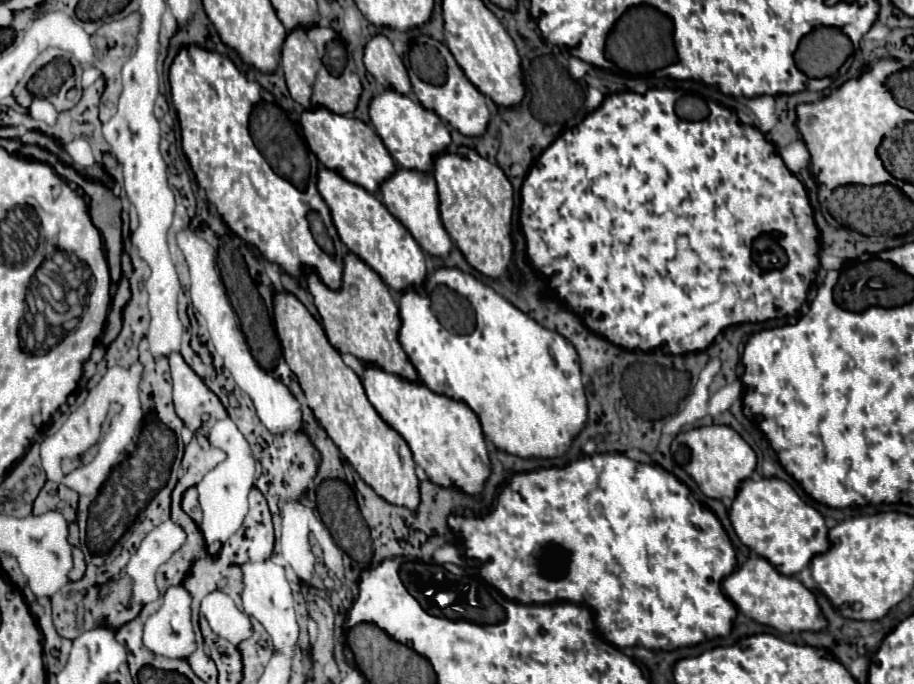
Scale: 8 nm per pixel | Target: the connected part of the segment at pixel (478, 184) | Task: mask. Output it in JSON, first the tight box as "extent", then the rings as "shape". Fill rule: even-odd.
{"extent":[432,147,514,277],"shape":[[[462,147],[462,155],[450,151],[440,153],[434,159],[432,173],[438,185],[442,223],[468,263],[488,277],[506,275],[512,257],[510,221],[514,201],[512,185],[504,171],[488,159],[480,157],[478,151]]]}

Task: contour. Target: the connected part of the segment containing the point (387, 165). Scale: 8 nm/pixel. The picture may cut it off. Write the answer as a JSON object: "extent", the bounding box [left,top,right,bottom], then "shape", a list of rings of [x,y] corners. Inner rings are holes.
{"extent":[300,107,396,193],"shape":[[[326,107],[304,109],[300,113],[300,127],[306,137],[308,147],[316,153],[318,161],[324,167],[340,173],[350,183],[362,185],[370,193],[376,193],[378,185],[386,177],[390,177],[390,173],[394,173],[394,169],[396,169],[394,159],[390,157],[388,149],[384,147],[382,139],[376,135],[376,131],[368,123],[364,123],[356,117],[338,115],[338,113],[328,111]]]}

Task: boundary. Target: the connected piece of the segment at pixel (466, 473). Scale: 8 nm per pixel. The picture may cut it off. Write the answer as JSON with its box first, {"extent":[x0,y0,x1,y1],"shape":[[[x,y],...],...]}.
{"extent":[360,363,490,495],"shape":[[[364,363],[360,379],[374,409],[404,437],[414,461],[424,469],[432,483],[440,487],[456,485],[470,495],[482,491],[482,483],[490,473],[490,457],[480,421],[464,401],[434,393],[420,381],[408,381],[370,363]]]}

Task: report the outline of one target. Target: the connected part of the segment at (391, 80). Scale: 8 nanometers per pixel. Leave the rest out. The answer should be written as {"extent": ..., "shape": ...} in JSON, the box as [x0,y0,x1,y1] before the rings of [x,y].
{"extent":[364,35,410,93],"shape":[[[372,35],[364,47],[364,65],[374,75],[374,79],[398,93],[410,91],[410,79],[406,67],[398,53],[394,51],[392,43],[384,35]]]}

